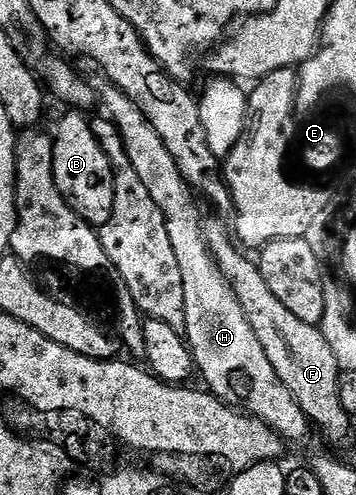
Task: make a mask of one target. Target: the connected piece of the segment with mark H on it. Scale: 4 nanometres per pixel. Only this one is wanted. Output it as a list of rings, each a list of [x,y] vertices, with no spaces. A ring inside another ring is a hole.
[[[95,75],[90,82],[98,104],[103,104],[102,112],[111,118],[111,124],[117,127],[125,143],[133,171],[137,171],[153,203],[157,203],[157,207],[161,207],[161,215],[165,215],[169,243],[173,243],[173,255],[177,255],[177,263],[181,267],[181,283],[185,291],[185,336],[198,376],[207,380],[206,388],[226,405],[256,417],[279,434],[284,442],[305,440],[309,430],[305,411],[301,411],[289,387],[277,379],[273,363],[269,363],[257,334],[253,327],[249,327],[249,319],[245,319],[245,311],[241,311],[241,303],[237,303],[237,295],[233,295],[233,287],[229,287],[225,275],[221,275],[213,259],[203,230],[205,216],[195,202],[195,190],[188,185],[181,171],[177,171],[173,155],[169,155],[165,143],[161,143],[161,135],[153,131],[153,123],[141,115],[137,103],[133,103],[133,99],[121,92],[108,77]]]

